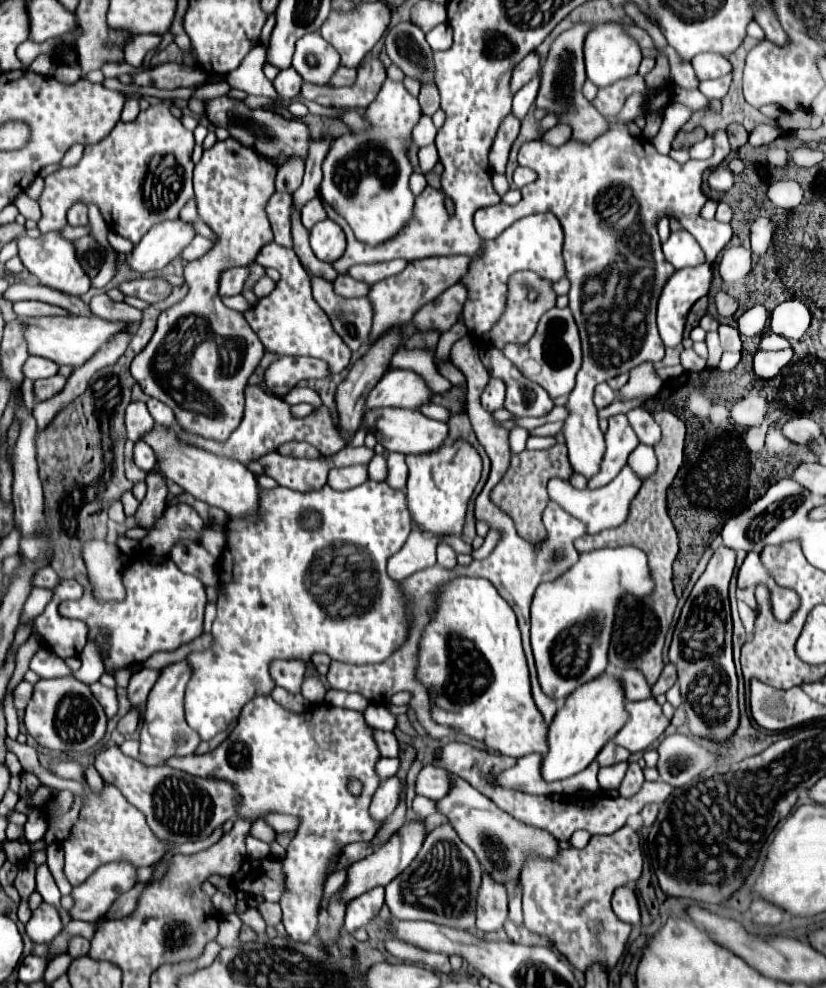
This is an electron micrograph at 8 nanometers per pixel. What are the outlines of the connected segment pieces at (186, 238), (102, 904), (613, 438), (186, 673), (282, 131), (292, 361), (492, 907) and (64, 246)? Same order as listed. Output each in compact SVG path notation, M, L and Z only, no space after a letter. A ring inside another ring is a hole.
M183 219L177 221L163 221L149 229L143 239L135 245L133 253L127 257L131 269L135 271L159 271L169 261L181 255L185 245L195 237L193 223L185 223Z
M109 863L99 867L85 883L73 887L71 919L101 919L103 911L109 911L113 901L135 885L137 869L129 863Z
M625 415L609 417L609 429L605 433L605 441L607 441L607 451L601 463L601 471L593 479L589 479L589 485L587 485L589 489L603 487L611 479L615 479L619 471L627 465L629 453L639 445L639 439Z
M181 661L165 667L155 683L155 687L149 693L145 713L143 713L143 727L139 731L141 735L141 761L145 765L161 765L165 759L173 755L189 755L195 753L201 739L197 733L187 725L184 715L183 697L185 687L191 678L191 667Z
M227 95L207 99L205 101L205 111L207 111L207 119L213 125L225 127L231 133L231 137L235 137L239 143L255 149L259 155L273 161L275 165L283 165L293 155L307 159L307 145L309 145L311 137L309 137L307 127L297 119L287 121L287 119L283 119L281 115L277 115L269 109L251 109L243 101L231 99Z
M279 357L265 371L267 387L283 397L301 379L325 379L329 377L329 367L321 359L313 357Z
M483 873L477 895L477 929L483 933L501 931L507 921L507 889Z
M57 231L55 233L47 233L41 239L31 239L27 235L17 239L17 247L19 247L19 259L25 265L25 269L35 275L39 279L41 285L45 287L53 287L55 291L67 293L67 295L75 295L81 297L83 293L89 291L91 283L89 277L85 275L85 271L81 269L77 257L75 257L75 247L71 241L65 241Z

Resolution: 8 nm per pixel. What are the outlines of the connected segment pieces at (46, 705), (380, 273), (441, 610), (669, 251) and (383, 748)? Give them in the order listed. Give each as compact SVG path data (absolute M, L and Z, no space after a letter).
M41 679L35 683L35 693L25 709L25 729L27 733L45 749L53 751L89 751L95 747L107 731L107 715L93 697L91 689L73 679Z
M393 259L393 261L385 261L385 263L360 264L351 267L349 275L373 285L385 277L401 273L405 269L405 265L407 265L407 261L403 261L403 259Z
M459 577L447 583L437 595L437 605L439 607L433 621L423 631L417 669L417 679L429 689L433 697L433 719L437 723L451 725L477 741L483 741L491 751L497 751L507 757L519 759L529 753L545 755L545 749L549 749L549 729L531 697L529 669L513 609L505 603L505 599L487 579L469 577Z
M685 229L671 231L671 237L662 244L662 251L665 253L667 261L675 269L685 269L685 267L705 263L703 249L697 245L695 237Z
M373 729L373 737L377 741L377 747L379 747L379 753L381 757L397 757L397 751L399 751L399 743L393 735L393 731L377 731Z

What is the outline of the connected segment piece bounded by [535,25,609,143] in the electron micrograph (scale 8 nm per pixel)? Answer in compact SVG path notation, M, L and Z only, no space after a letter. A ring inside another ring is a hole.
M575 25L573 29L561 33L555 39L555 43L551 45L551 51L545 59L545 65L541 69L541 89L539 89L539 95L535 101L537 107L547 109L547 113L557 113L561 117L561 123L571 125L573 139L579 139L585 143L593 141L595 137L605 133L605 129L609 129L603 115L581 93L581 85L587 79L585 65L583 65L583 41L585 41L585 35L589 33L589 29L591 27L587 27L587 25Z

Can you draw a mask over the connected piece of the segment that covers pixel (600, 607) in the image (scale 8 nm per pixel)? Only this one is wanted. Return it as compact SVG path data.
M627 545L613 548L616 549L603 547L579 553L579 561L569 571L553 583L541 583L533 597L531 647L539 683L541 689L557 701L563 701L579 685L605 671L617 601L621 601L625 593L633 593L635 597L647 597L653 593L653 577L645 552Z

